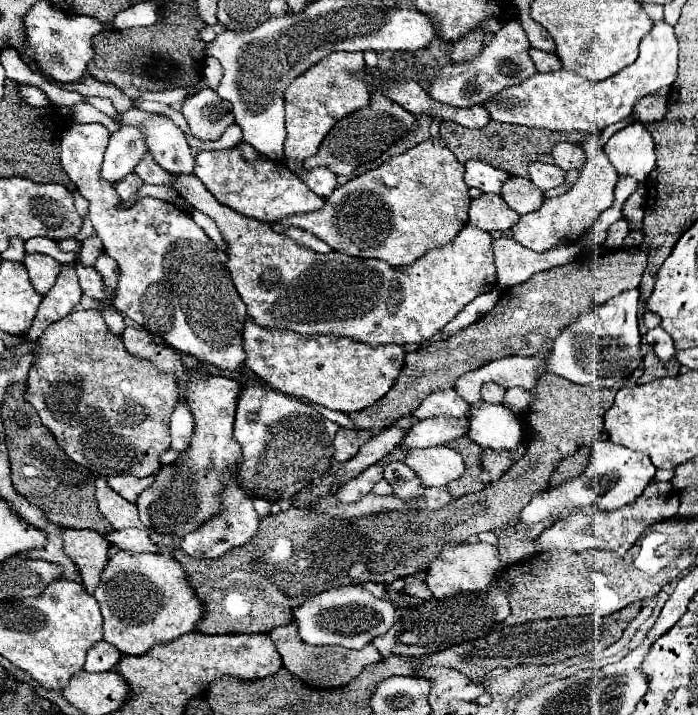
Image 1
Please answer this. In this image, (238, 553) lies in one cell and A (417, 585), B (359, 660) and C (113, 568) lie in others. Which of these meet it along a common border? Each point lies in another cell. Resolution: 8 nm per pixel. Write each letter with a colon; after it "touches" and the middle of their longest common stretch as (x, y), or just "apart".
A: touches (411, 574)
B: touches (279, 626)
C: touches (191, 587)

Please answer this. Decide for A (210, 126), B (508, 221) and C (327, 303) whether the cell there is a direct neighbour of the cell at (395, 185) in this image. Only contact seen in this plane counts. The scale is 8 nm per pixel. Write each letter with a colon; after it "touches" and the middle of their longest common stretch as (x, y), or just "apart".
A: apart
B: touches (468, 211)
C: touches (403, 266)

